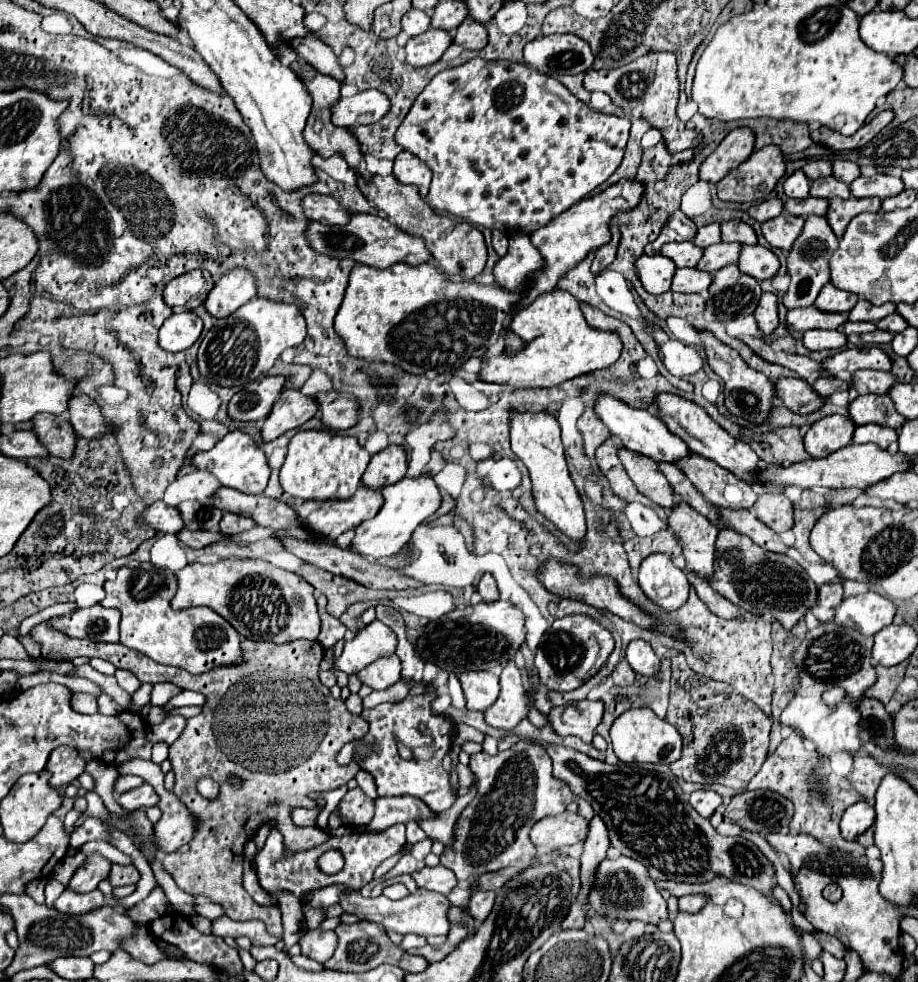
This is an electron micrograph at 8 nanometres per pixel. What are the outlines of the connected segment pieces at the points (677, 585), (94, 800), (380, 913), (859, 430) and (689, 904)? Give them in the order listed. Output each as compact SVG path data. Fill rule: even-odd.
M650 554L640 566L638 582L642 592L666 612L678 610L688 600L686 574L666 554Z
M88 790L84 794L86 802L88 802L88 810L86 810L86 816L96 816L96 818L102 818L106 820L106 808L104 808L104 802L100 800L100 796L94 792L94 790Z
M418 888L414 894L408 894L402 900L390 900L386 896L364 898L360 892L348 890L348 892L340 894L340 906L344 908L346 914L356 914L360 920L376 922L376 924L384 926L386 930L396 930L400 934L414 932L414 934L422 934L422 936L426 936L426 934L436 936L436 934L448 934L448 930L450 930L450 922L448 922L448 910L452 906L450 900L444 894L424 890L424 888ZM422 914L428 914L426 922L424 922L424 930L428 930L428 932L422 932Z
M864 424L864 426L856 426L854 444L864 444L864 442L872 442L880 448L886 448L890 442L898 440L898 432L892 432L892 428L884 428L878 424Z
M688 894L688 896L682 896L678 904L680 904L680 910L684 912L698 912L706 904L706 898L704 894Z

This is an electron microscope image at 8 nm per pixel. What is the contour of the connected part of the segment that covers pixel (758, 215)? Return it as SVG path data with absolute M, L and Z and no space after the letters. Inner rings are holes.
M770 198L764 200L762 204L756 204L748 210L748 214L758 220L758 222L768 222L770 218L776 218L778 214L784 212L784 198Z

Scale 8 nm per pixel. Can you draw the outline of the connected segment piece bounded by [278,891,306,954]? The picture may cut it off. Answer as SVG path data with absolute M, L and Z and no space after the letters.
M283 891L278 894L278 899L284 930L283 941L285 942L285 946L283 952L286 954L286 950L290 950L297 943L302 935L301 927L303 924L306 926L306 924L300 901L294 894Z

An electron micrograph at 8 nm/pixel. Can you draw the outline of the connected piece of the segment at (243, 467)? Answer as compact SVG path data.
M240 430L228 432L222 440L216 442L214 448L196 452L192 456L192 466L214 474L222 486L234 488L244 494L262 494L268 484L268 476L270 476L270 468L266 464L264 452L254 444L254 440L248 434L244 434Z

